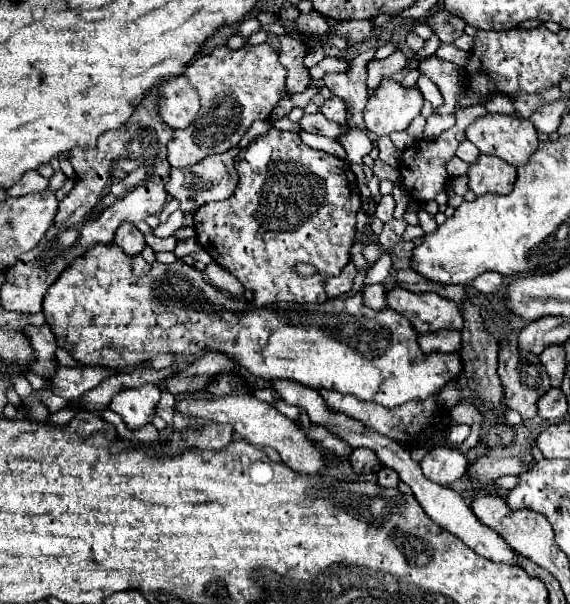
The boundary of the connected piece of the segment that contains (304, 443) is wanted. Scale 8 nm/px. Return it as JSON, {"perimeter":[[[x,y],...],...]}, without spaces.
{"perimeter":[[[178,394],[176,408],[186,416],[198,416],[206,418],[210,422],[230,424],[246,442],[252,446],[270,446],[282,454],[282,460],[288,468],[292,468],[298,474],[314,474],[324,466],[322,454],[306,440],[304,432],[284,414],[280,414],[276,408],[272,408],[266,402],[256,400],[252,394],[238,394],[238,396],[218,396],[218,398],[194,398],[194,394],[186,394],[186,408],[180,408],[184,402],[184,394]]]}

